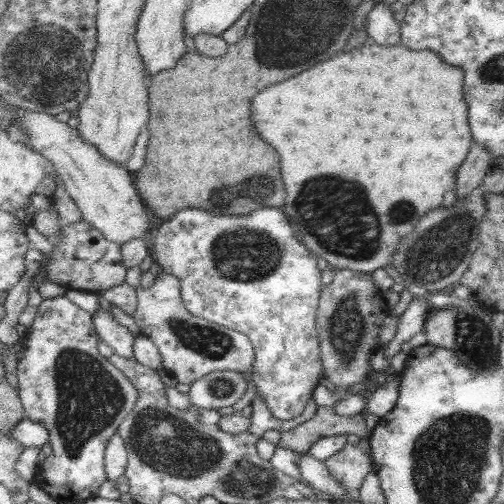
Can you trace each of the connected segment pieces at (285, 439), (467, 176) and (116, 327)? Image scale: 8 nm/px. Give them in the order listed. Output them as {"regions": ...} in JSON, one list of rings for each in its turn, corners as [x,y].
{"regions":[[[[321,406],[313,418],[294,429],[282,432],[277,446],[289,448],[294,452],[308,453],[319,437],[348,434],[356,434],[361,439],[371,434],[364,426],[361,414],[337,416],[332,407]]],[[[473,143],[467,157],[457,170],[455,187],[453,188],[457,198],[463,198],[483,181],[491,162],[491,152],[485,146]]],[[[100,308],[94,314],[95,324],[102,341],[107,343],[115,353],[134,360],[136,358],[136,342],[134,334],[122,326],[110,311]]]]}

